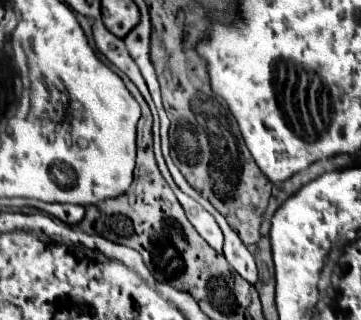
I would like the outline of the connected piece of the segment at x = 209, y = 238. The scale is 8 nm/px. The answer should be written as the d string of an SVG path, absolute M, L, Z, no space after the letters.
M184 202L184 210L188 220L192 222L192 226L198 230L198 234L216 250L222 252L222 230L216 224L214 216L210 212L206 212L200 204L196 202Z

